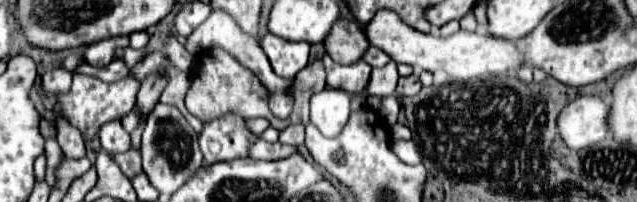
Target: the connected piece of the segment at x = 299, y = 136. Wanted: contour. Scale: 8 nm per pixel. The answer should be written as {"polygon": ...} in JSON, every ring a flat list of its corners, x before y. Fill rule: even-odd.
{"polygon":[[289,125,289,127,283,129,281,135,279,135,279,141,281,141,281,143,295,145,295,147,299,147,299,145,303,143,303,139,305,139,305,127,303,127,303,125]]}

